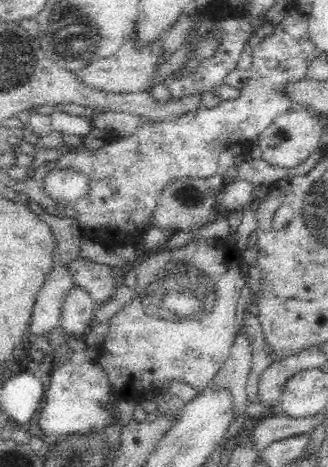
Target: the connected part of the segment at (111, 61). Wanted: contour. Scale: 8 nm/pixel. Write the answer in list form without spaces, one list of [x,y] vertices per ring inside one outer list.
[[[132,33],[131,37],[115,52],[106,58],[101,58],[77,70],[74,75],[80,79],[86,86],[98,89],[104,92],[112,92],[115,94],[121,93],[136,93],[148,90],[150,82],[154,78],[154,74],[158,70],[158,60],[162,56],[161,38],[151,42],[149,45],[144,45],[143,49],[136,47],[136,33]]]

